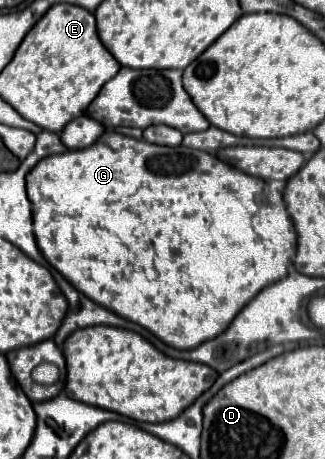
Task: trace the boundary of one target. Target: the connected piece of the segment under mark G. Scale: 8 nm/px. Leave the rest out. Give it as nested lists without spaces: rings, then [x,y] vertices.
[[[105,131],[99,137],[97,145],[77,151],[65,151],[61,155],[51,155],[39,161],[27,175],[27,195],[33,213],[33,235],[39,245],[39,251],[49,261],[49,265],[55,267],[81,293],[85,293],[85,297],[91,297],[91,301],[95,301],[97,305],[113,309],[113,313],[119,313],[119,317],[145,327],[165,345],[175,349],[195,349],[203,341],[209,341],[219,333],[223,333],[227,325],[233,321],[233,317],[261,289],[265,289],[267,285],[279,281],[283,275],[289,273],[291,257],[295,253],[295,229],[289,219],[283,195],[277,189],[269,187],[263,179],[249,177],[247,173],[229,167],[215,155],[209,155],[199,149],[189,149],[183,145],[179,147],[153,145],[147,141],[125,137],[115,131]]]

